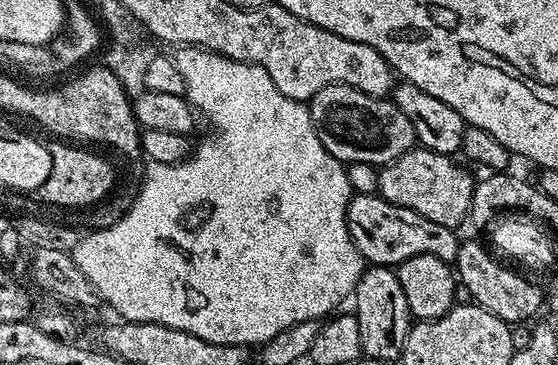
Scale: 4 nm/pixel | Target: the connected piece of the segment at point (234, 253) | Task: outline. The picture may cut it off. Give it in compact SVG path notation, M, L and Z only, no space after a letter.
M186 45L177 48L174 53L174 60L178 71L182 71L182 79L184 80L184 91L188 98L188 102L192 104L192 108L197 110L201 118L204 117L212 124L212 130L201 139L188 154L188 158L171 165L170 163L151 162L144 170L144 180L140 182L140 190L136 196L135 203L130 207L130 211L126 211L125 217L118 219L118 223L114 223L114 227L106 227L106 231L88 231L83 234L84 237L77 243L76 249L71 250L72 258L78 263L78 267L82 271L82 275L86 275L86 279L90 279L90 283L94 283L100 290L100 298L104 300L105 306L116 313L121 313L124 321L141 321L142 323L158 323L166 327L174 327L178 331L186 331L190 335L198 335L198 339L206 339L215 345L242 345L245 347L259 347L264 342L274 339L274 335L278 335L278 331L286 331L290 327L294 327L294 323L302 323L303 321L320 321L327 315L332 315L341 308L340 304L344 300L351 298L356 292L356 285L360 281L366 268L366 262L354 247L354 239L350 239L350 231L348 230L348 205L354 196L350 187L350 179L348 178L348 170L345 162L339 161L337 157L331 157L324 150L324 144L316 140L316 128L312 122L312 110L308 107L302 107L301 102L290 99L286 95L282 95L282 91L278 91L278 87L274 83L274 79L270 79L270 75L260 65L251 65L248 61L235 61L229 57L224 57L220 53L211 53L209 49L198 49L195 45Z

